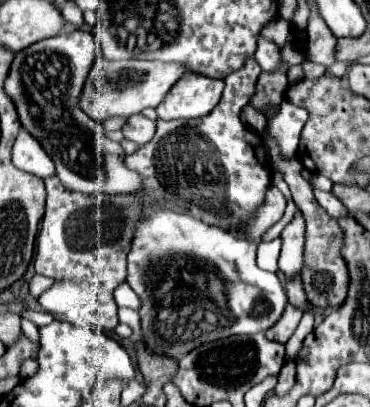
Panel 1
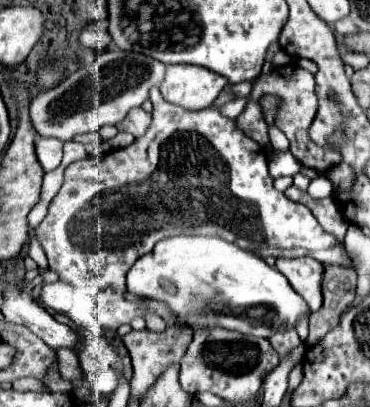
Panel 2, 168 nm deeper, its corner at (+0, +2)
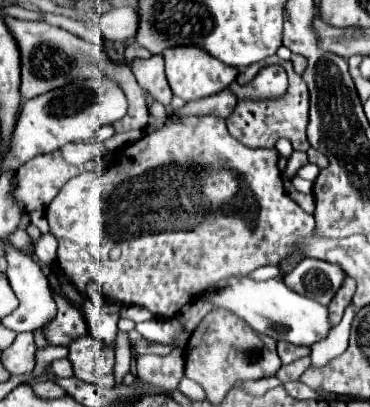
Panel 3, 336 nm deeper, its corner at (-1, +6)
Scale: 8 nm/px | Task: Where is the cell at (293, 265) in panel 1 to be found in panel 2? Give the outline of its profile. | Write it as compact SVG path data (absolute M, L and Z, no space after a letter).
M277 259L277 269L287 277L291 287L307 301L311 311L323 305L321 281L325 267L315 259Z

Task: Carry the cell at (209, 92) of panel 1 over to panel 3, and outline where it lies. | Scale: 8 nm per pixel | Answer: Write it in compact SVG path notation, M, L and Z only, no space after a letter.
M168 49L162 55L166 61L166 79L170 83L170 89L176 97L184 101L194 101L214 95L226 89L238 75L236 69L232 69L230 65L220 65L220 61L216 61L214 57L200 53L200 49Z

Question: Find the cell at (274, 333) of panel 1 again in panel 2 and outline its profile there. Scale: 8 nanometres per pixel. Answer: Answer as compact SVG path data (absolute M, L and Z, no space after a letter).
M293 329L293 331L287 331L287 333L273 335L269 341L271 341L273 349L279 353L279 357L289 355L289 353L291 353L295 347L299 347L299 345L301 345L299 335L297 335L297 331L295 331L295 329Z

